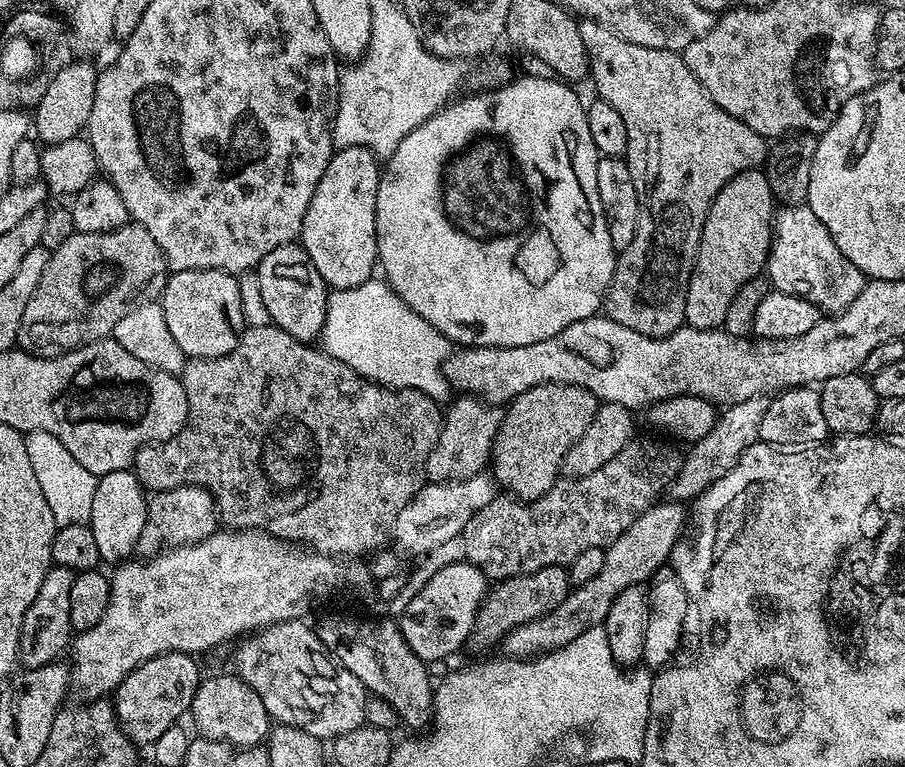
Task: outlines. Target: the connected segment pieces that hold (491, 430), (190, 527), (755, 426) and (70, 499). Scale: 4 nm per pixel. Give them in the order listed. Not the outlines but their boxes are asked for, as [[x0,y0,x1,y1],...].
[[426,394,504,484],[135,484,217,558],[667,397,769,502],[24,432,97,526]]

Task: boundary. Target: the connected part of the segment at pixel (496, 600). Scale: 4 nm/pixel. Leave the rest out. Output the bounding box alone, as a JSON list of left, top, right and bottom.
[471,566,569,648]

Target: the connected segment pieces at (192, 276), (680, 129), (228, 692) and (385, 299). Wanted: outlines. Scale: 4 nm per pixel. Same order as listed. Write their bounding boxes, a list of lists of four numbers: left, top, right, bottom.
[[159,270,246,358],[579,19,769,336],[191,674,270,750],[318,278,450,402]]

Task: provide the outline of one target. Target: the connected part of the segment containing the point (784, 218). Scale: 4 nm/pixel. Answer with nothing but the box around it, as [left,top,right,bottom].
[766,203,866,314]

